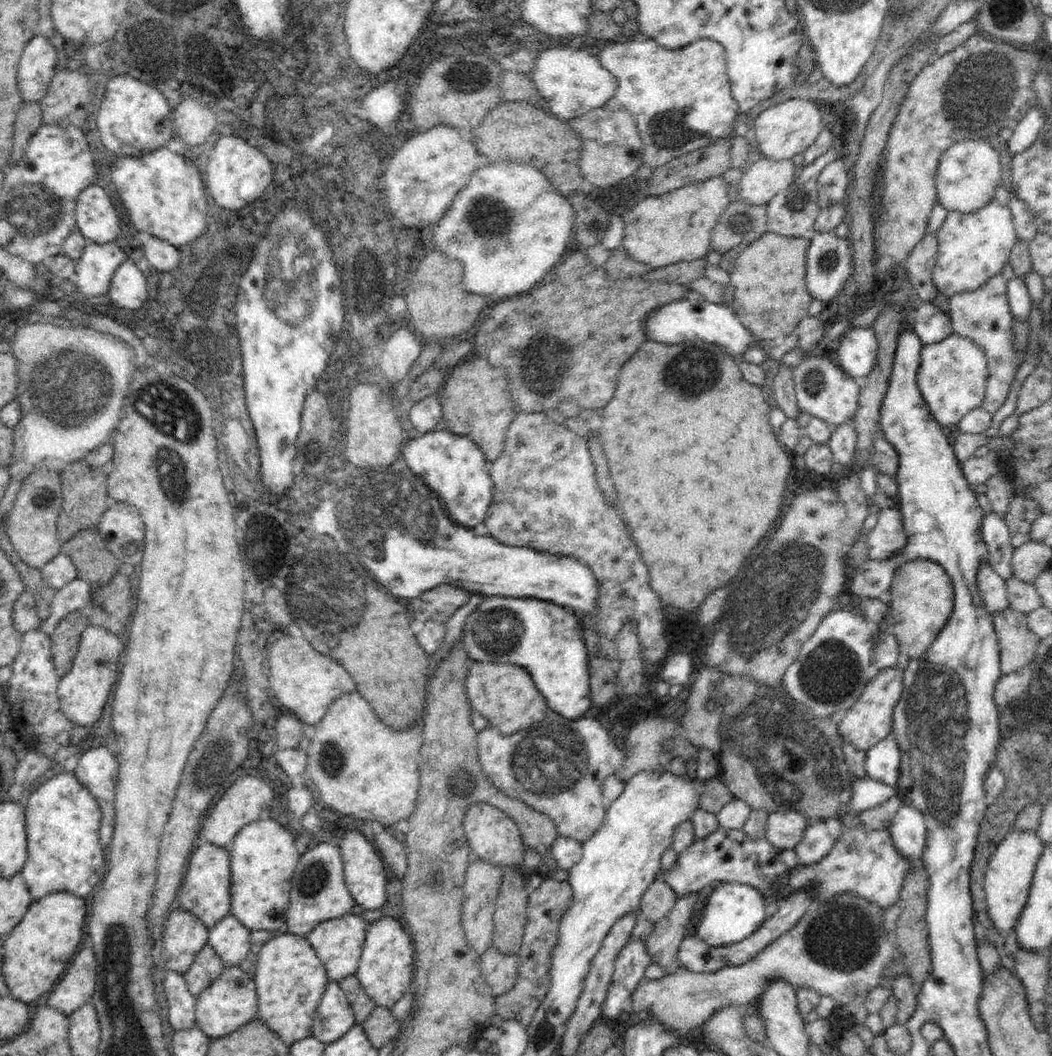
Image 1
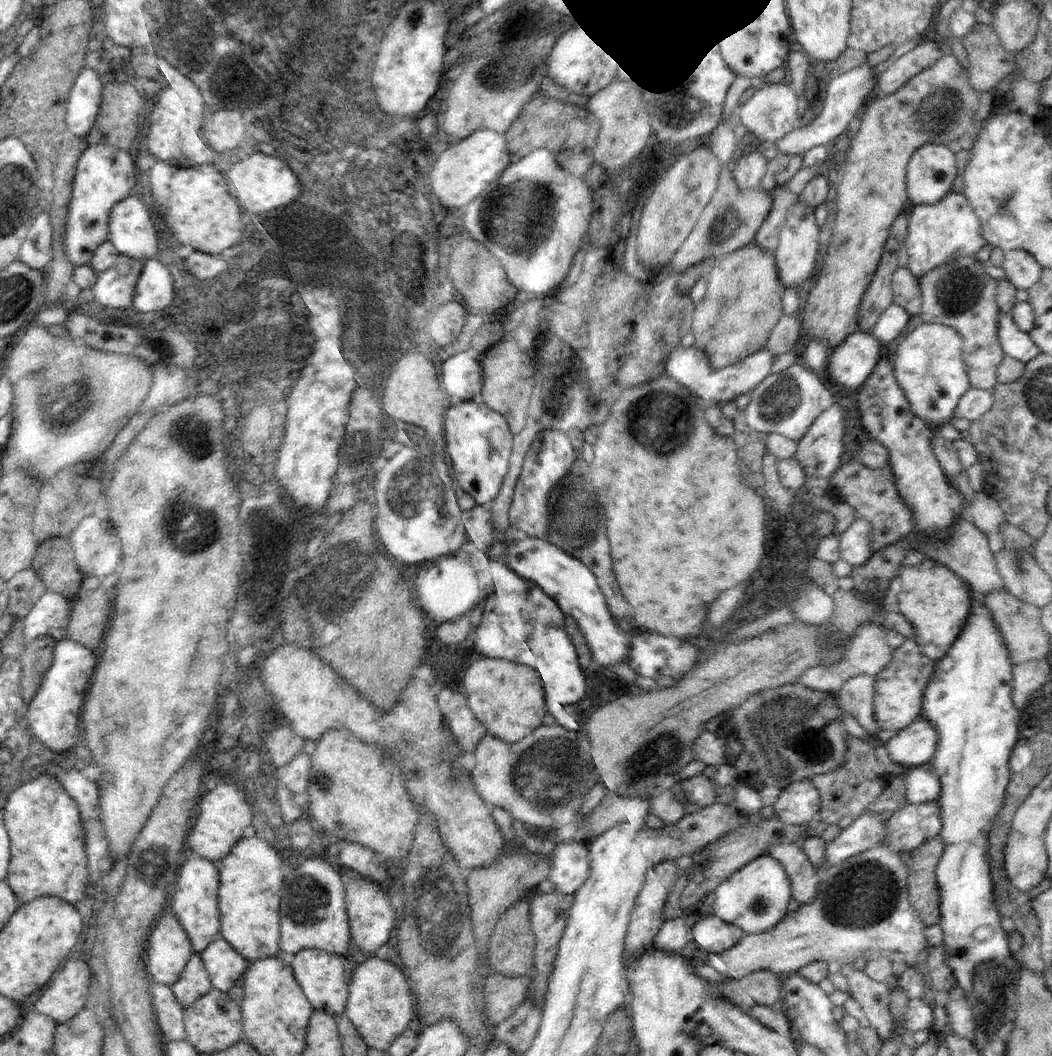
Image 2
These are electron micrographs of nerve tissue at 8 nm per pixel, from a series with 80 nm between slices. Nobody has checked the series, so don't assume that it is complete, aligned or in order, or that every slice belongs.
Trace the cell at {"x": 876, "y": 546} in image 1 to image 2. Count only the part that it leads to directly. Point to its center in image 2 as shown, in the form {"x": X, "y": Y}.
{"x": 856, "y": 548}

